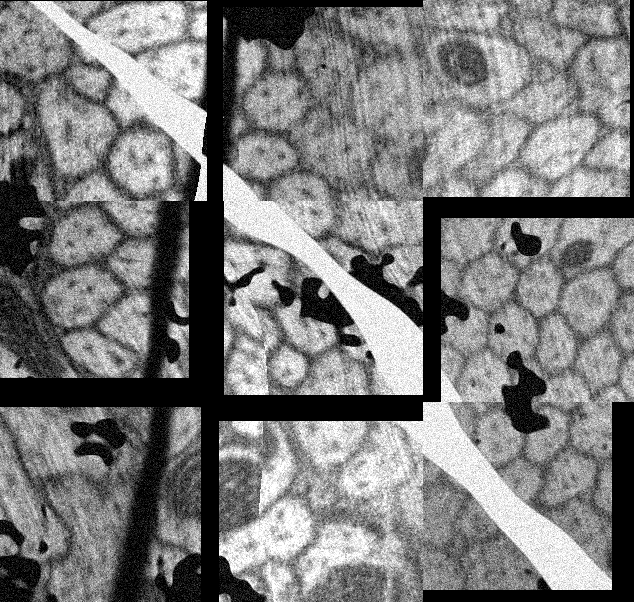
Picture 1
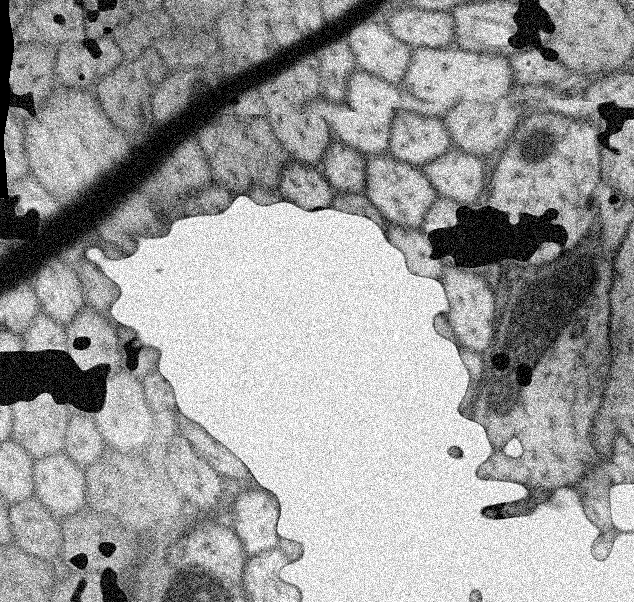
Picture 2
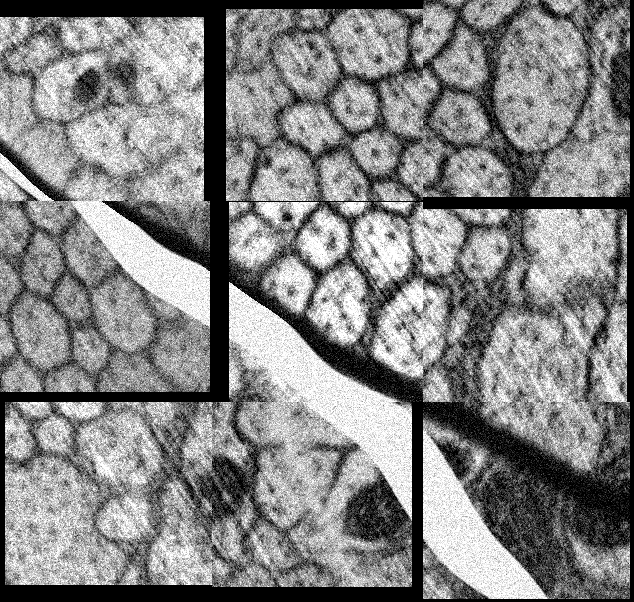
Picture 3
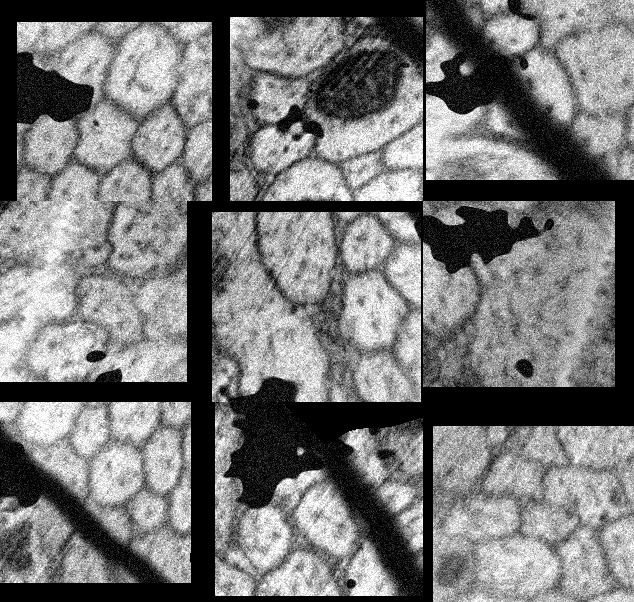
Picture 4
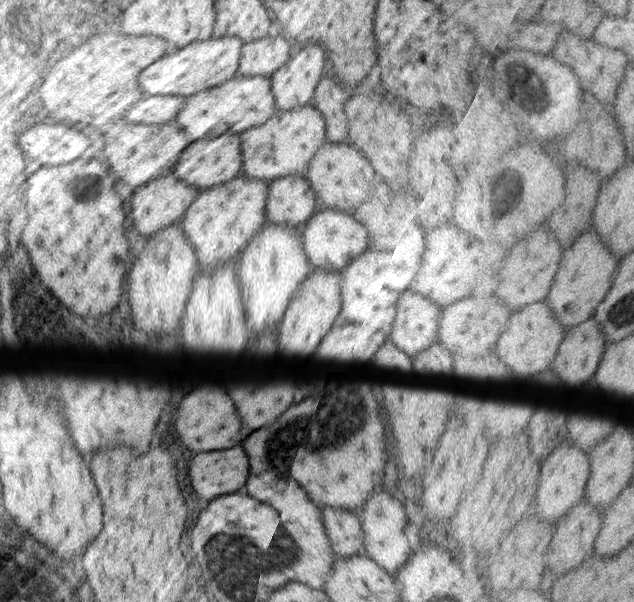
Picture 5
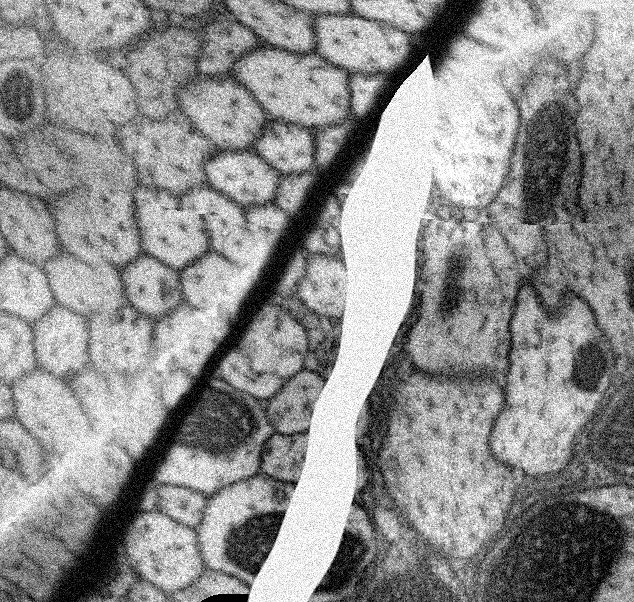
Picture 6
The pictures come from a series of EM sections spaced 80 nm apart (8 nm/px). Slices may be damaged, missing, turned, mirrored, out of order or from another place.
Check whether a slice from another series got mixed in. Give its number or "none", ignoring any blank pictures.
none

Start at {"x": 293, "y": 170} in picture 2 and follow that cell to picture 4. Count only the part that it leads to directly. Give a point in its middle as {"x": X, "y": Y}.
{"x": 504, "y": 37}

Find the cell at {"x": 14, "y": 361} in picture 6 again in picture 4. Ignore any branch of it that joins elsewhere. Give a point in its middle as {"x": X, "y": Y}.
{"x": 125, "y": 196}

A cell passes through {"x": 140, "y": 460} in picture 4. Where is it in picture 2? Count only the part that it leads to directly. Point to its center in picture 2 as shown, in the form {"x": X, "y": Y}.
{"x": 56, "y": 481}

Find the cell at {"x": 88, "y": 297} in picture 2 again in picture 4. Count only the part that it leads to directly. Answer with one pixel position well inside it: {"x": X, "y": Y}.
{"x": 107, "y": 132}

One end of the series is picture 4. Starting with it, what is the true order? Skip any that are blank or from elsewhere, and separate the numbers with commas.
4, 3, 6, 1, 5, 2

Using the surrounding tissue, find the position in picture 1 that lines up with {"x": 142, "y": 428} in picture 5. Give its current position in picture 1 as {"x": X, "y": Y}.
{"x": 99, "y": 480}

